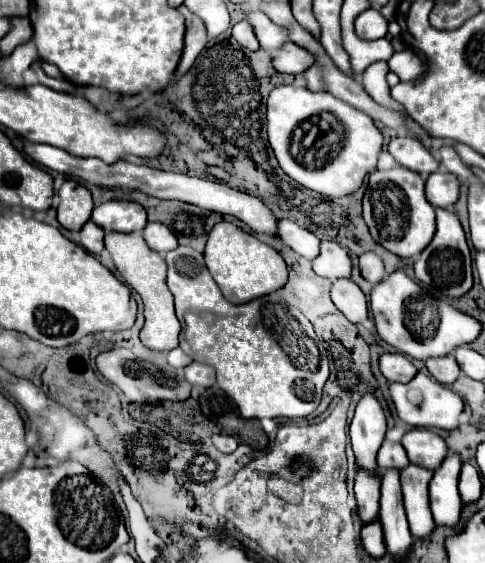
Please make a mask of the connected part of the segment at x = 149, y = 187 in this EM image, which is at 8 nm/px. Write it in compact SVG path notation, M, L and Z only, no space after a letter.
M24 142L24 152L38 164L56 170L60 174L72 176L72 178L80 178L84 182L102 186L102 188L120 188L120 190L138 190L144 192L148 196L160 198L160 200L182 200L188 204L196 204L202 206L206 210L212 212L220 212L220 214L232 214L238 220L242 220L244 224L248 224L254 232L258 234L268 234L268 236L278 236L278 218L272 214L272 210L256 196L250 196L246 192L234 190L222 182L212 182L212 180L204 180L204 178L192 178L192 176L184 176L184 174L174 174L174 172L162 172L162 170L154 170L148 168L144 164L132 164L126 160L120 160L118 164L106 164L98 158L78 158L66 150L54 148L50 144L36 144L36 142Z

